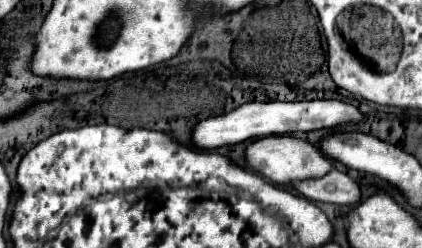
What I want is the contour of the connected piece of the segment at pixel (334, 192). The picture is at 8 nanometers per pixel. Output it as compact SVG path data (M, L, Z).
M330 169L330 173L306 181L294 181L290 187L310 201L356 205L360 201L360 187L346 173Z

